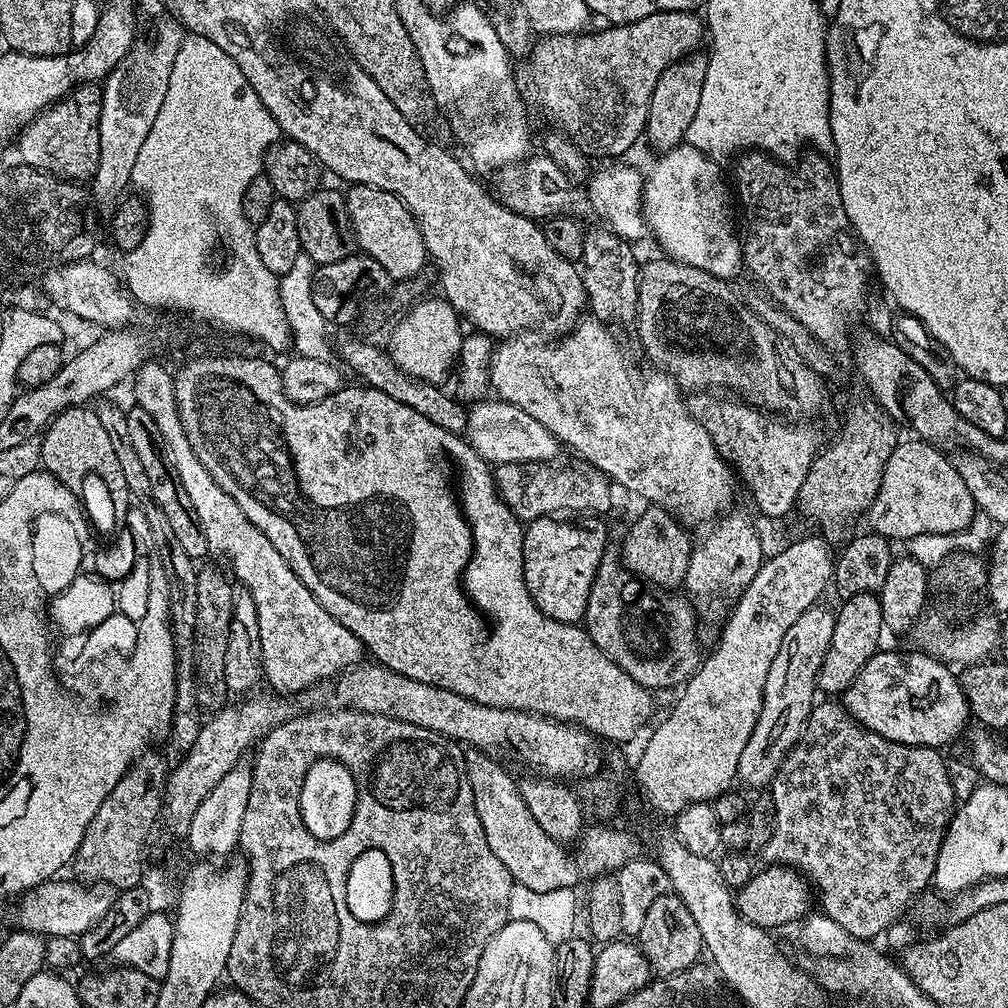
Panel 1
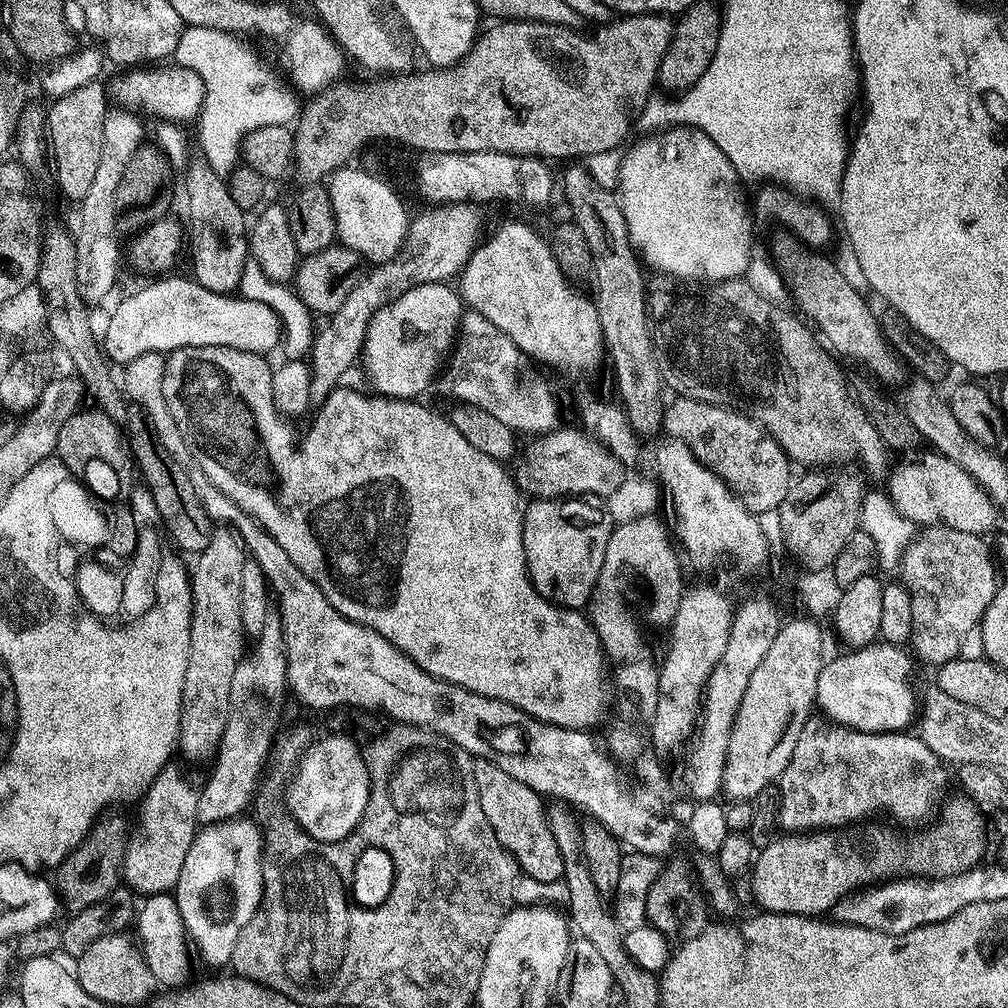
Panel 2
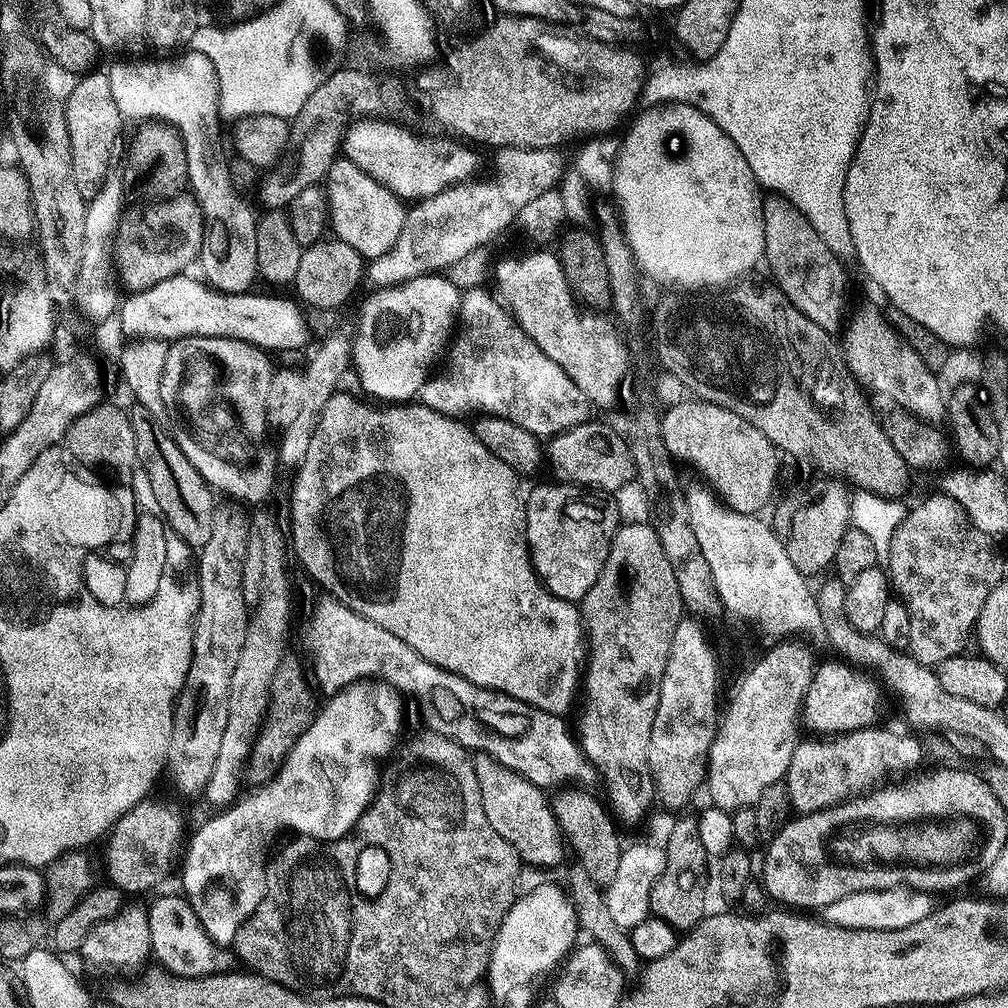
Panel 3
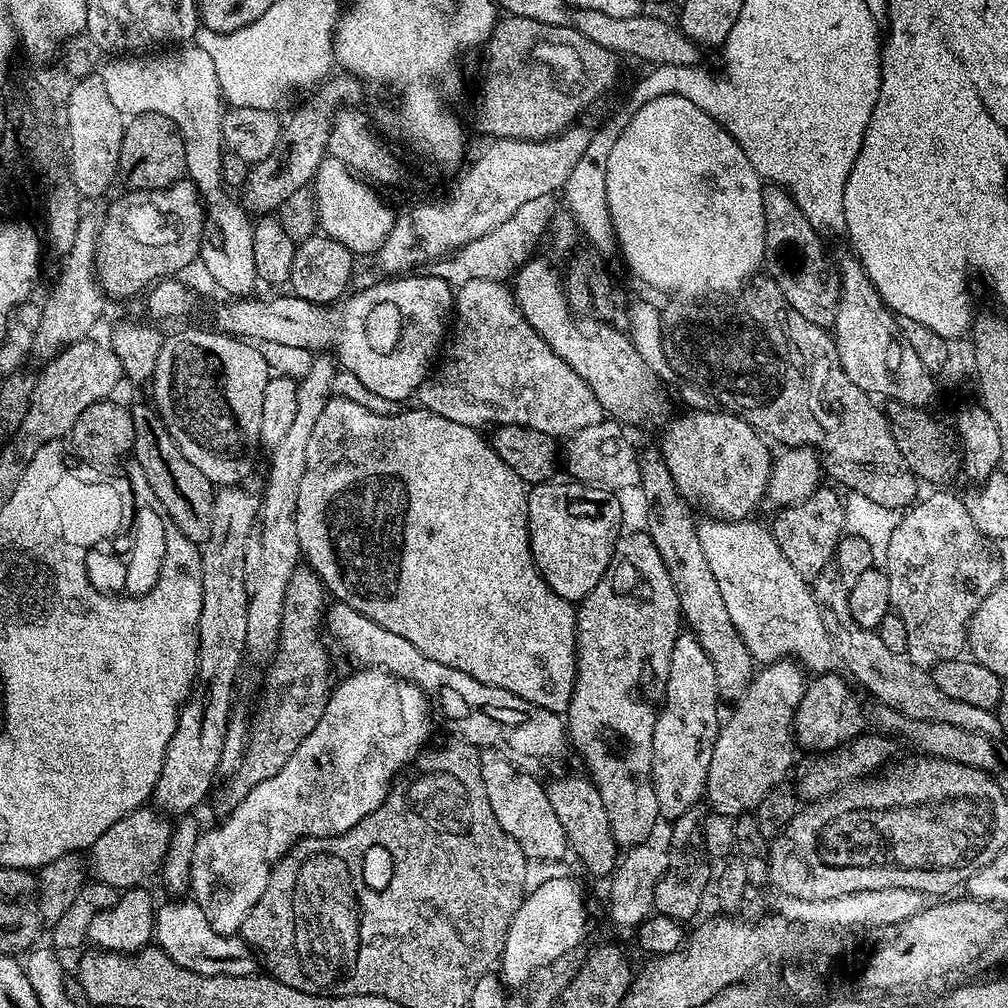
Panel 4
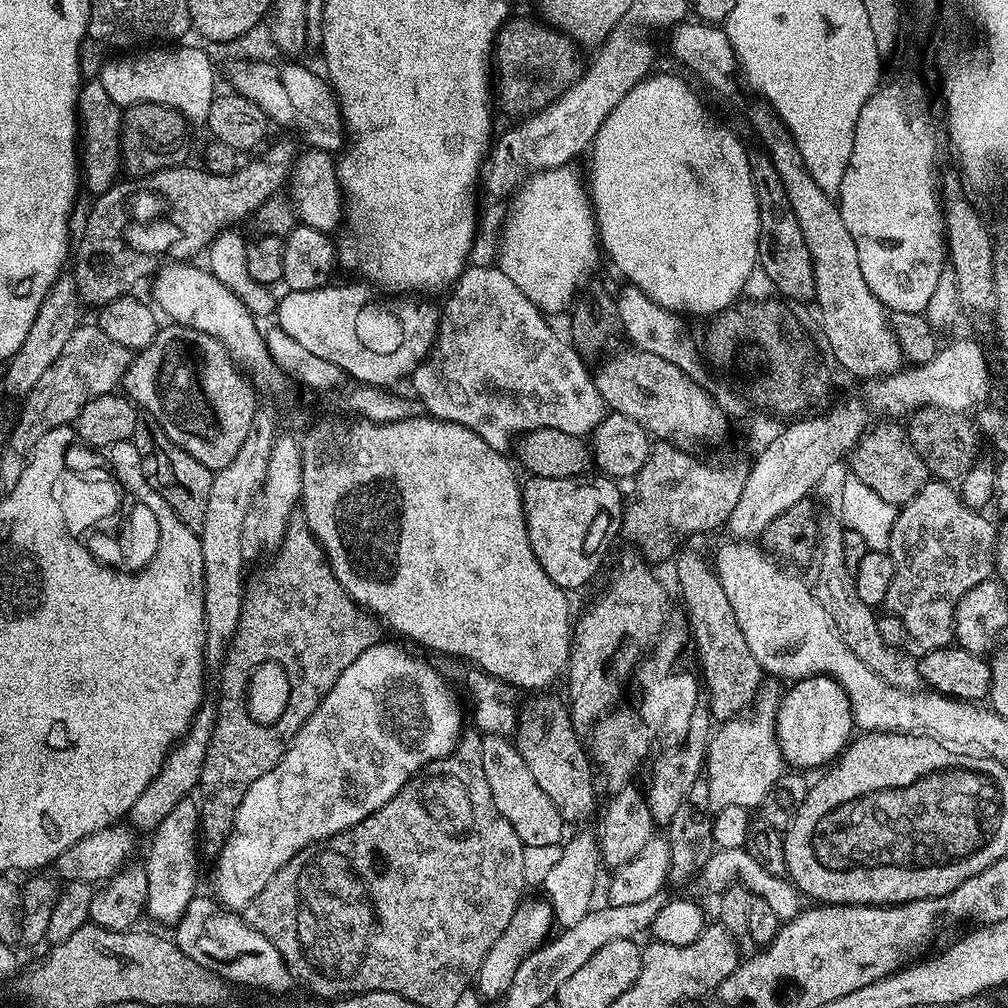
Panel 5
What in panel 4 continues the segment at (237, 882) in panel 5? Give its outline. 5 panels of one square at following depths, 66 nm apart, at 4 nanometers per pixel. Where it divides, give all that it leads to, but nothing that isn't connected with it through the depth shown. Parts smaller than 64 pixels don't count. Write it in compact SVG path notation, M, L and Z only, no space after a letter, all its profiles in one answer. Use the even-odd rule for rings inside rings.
M361 667L353 672L356 672L353 676L346 677L337 688L335 685L331 689L318 726L314 726L298 750L290 754L290 762L286 762L274 778L266 778L261 784L247 789L242 802L238 802L229 816L223 817L217 828L201 831L194 846L190 896L198 906L202 906L206 922L210 922L218 934L231 936L239 933L246 914L250 914L258 898L262 898L272 867L297 840L349 832L386 799L390 785L397 779L396 772L403 768L405 771L425 751L429 743L427 740L432 736L433 717L423 690L417 684L401 682L382 668Z

